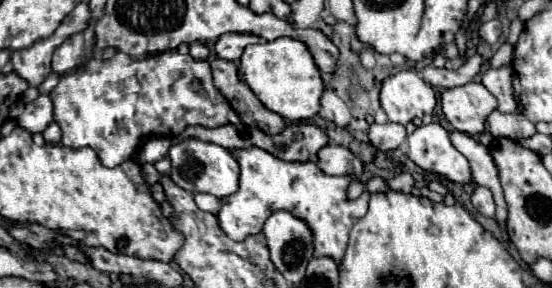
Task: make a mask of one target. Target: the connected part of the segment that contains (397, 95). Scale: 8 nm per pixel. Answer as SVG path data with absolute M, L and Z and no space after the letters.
M401 70L387 80L381 88L381 106L391 122L407 124L413 118L431 114L437 104L435 92L413 70Z

